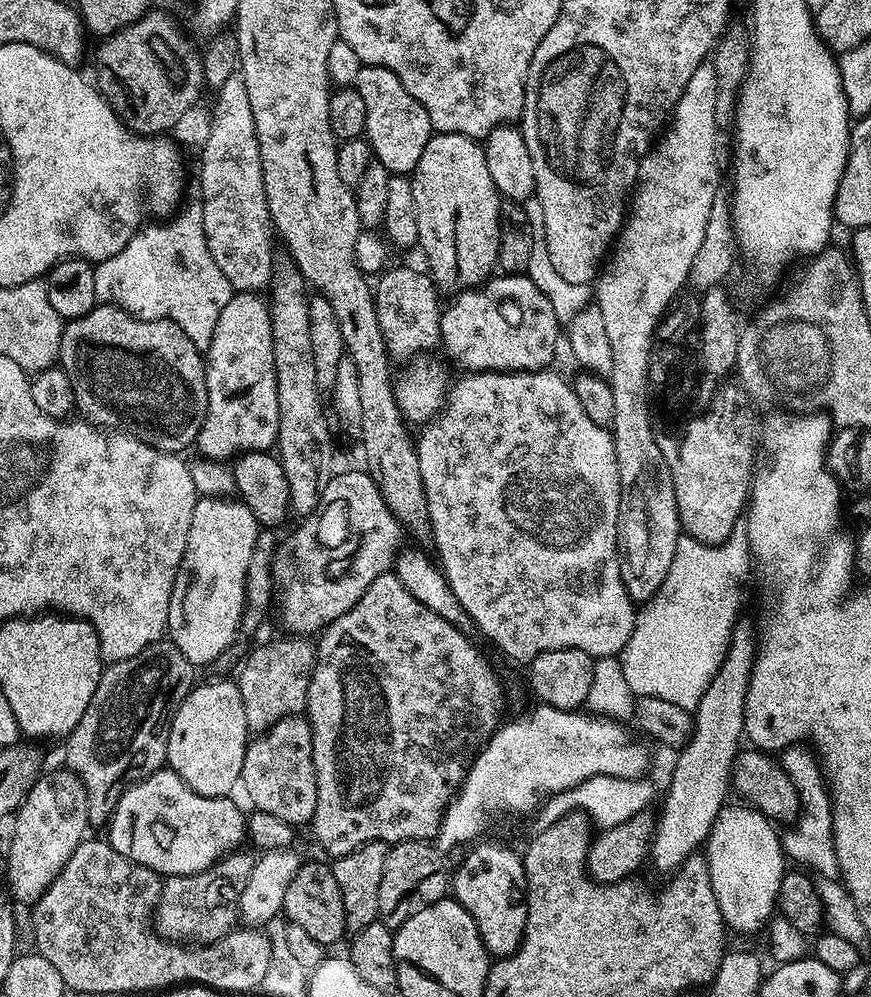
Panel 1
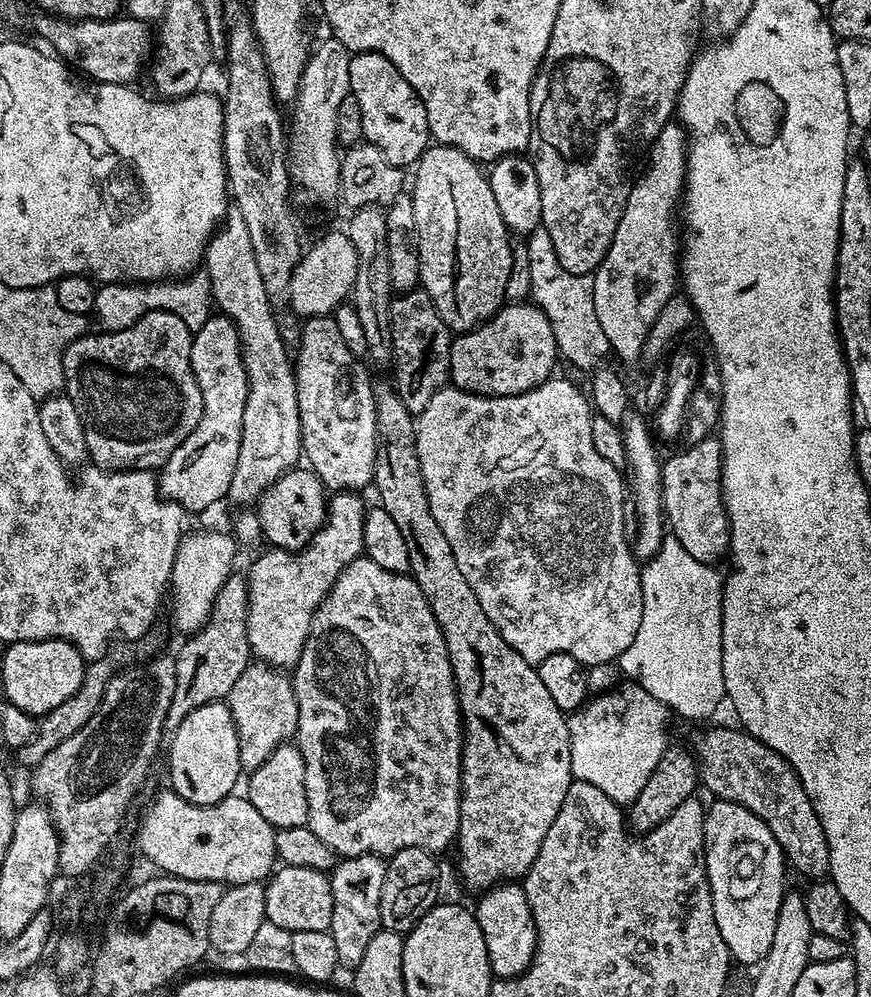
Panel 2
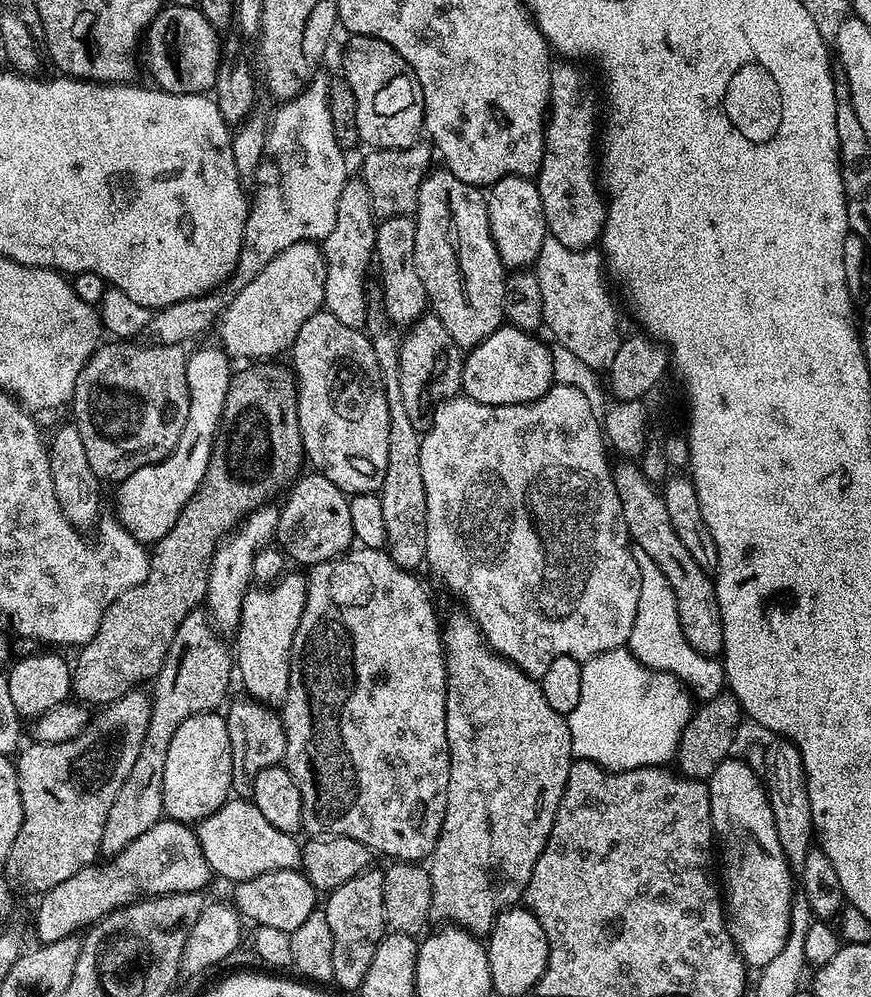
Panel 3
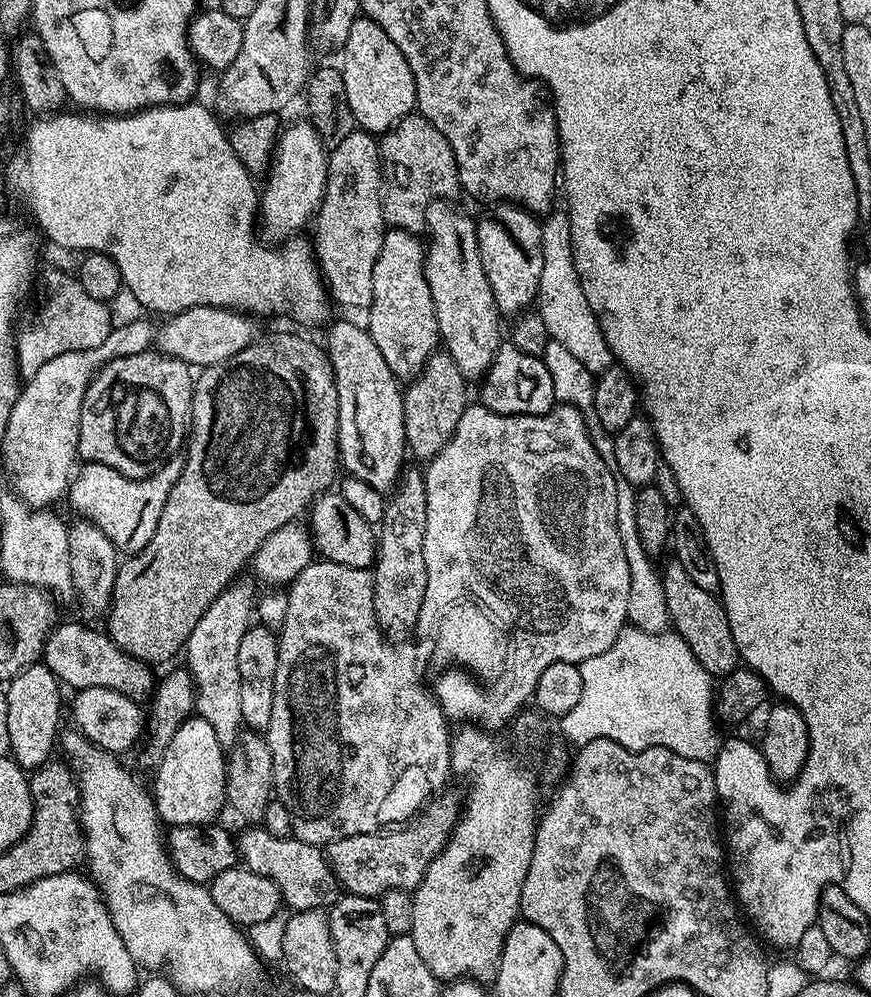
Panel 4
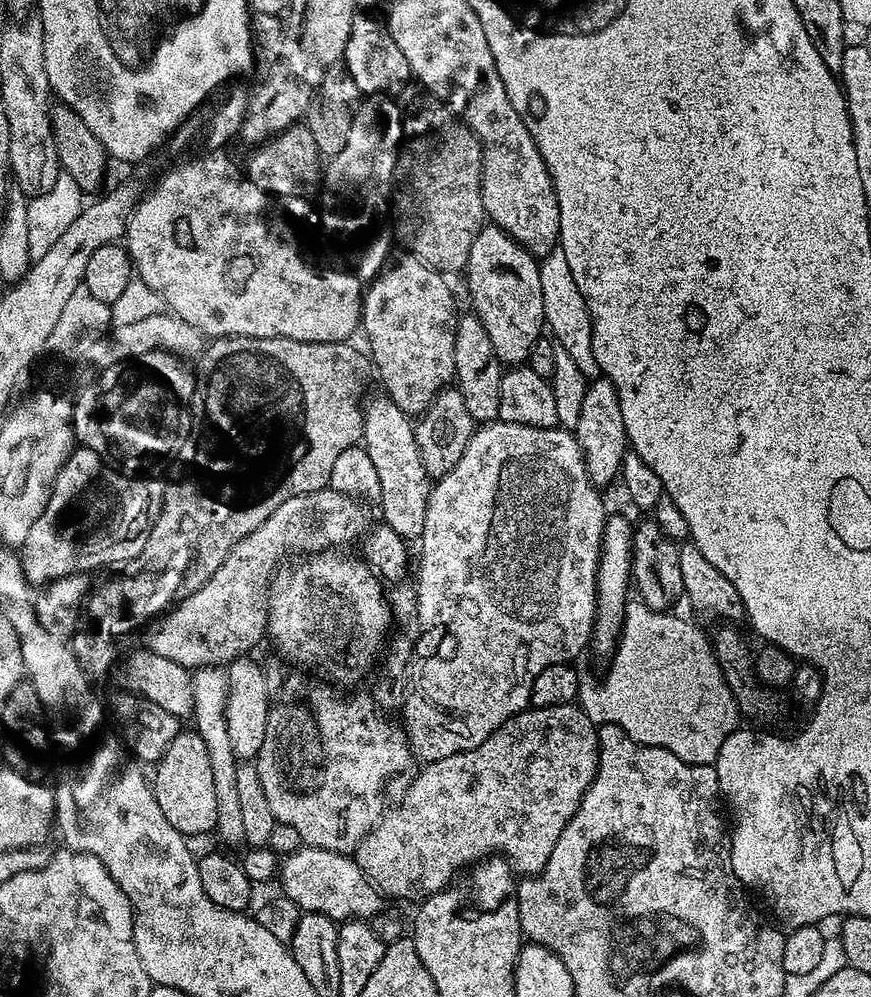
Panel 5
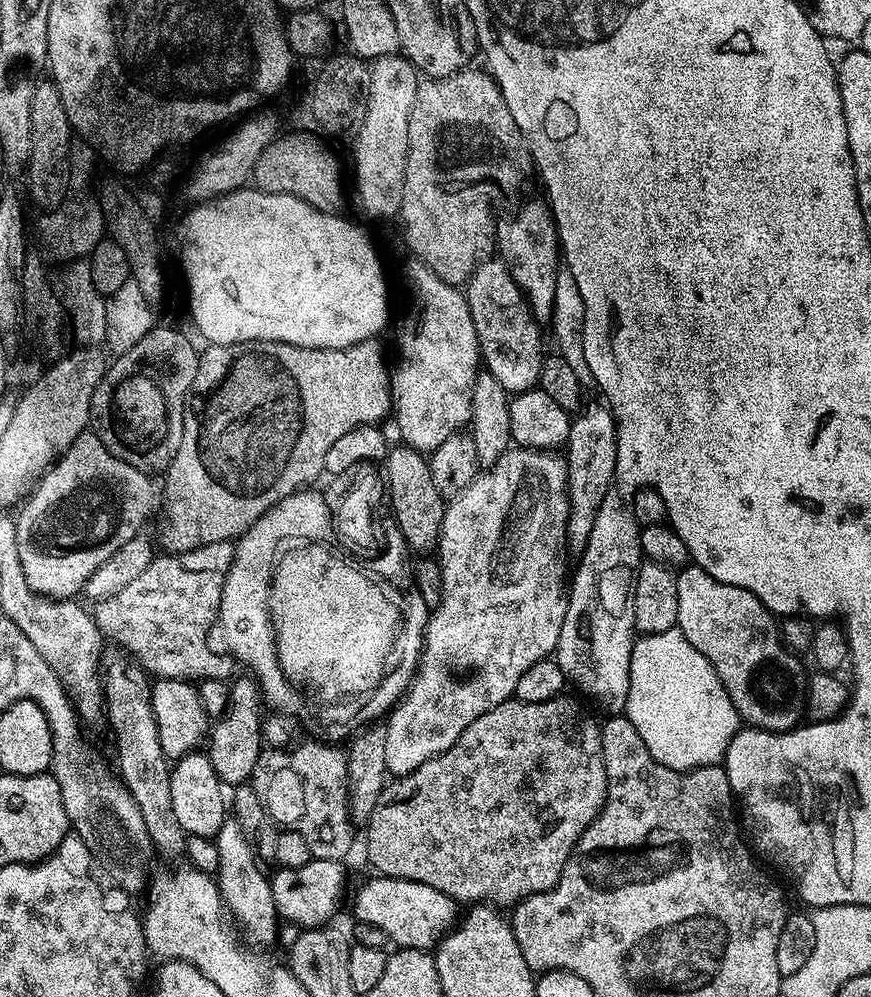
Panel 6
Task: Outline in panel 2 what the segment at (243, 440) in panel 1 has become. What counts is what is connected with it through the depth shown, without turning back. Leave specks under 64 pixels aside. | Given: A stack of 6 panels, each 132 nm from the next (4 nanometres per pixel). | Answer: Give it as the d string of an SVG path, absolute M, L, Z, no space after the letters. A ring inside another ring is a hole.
M209 315L207 322L195 329L190 366L202 390L202 418L198 418L198 426L190 430L190 438L170 454L158 472L161 496L173 500L188 514L204 512L211 504L227 497L238 463L248 398L248 371L244 365L244 350L240 347L240 334L227 316Z

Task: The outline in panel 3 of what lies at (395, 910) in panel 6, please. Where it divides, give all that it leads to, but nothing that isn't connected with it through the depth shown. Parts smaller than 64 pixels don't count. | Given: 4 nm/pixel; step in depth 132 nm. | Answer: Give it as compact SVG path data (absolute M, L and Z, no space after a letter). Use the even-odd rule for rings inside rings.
M232 798L214 814L199 821L200 845L206 854L206 862L213 873L224 880L239 882L249 880L258 874L273 872L276 868L300 868L301 845L290 832L274 830L266 818L254 806L251 799Z

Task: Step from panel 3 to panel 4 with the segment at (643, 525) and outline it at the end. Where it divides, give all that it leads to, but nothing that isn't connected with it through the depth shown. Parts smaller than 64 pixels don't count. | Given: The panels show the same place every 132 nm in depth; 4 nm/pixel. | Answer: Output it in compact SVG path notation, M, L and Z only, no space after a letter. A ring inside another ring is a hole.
M674 558L662 568L662 579L671 627L686 642L686 646L694 650L694 658L702 662L702 670L709 672L713 678L723 678L733 672L738 667L740 652L734 646L734 634L730 634L730 622L719 595L702 590L702 586L696 585Z

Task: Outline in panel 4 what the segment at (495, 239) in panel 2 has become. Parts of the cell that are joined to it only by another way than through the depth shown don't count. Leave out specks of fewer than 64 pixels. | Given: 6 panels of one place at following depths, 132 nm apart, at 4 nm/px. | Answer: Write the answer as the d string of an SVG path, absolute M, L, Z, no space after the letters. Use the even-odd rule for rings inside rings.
M434 200L426 210L424 222L424 273L430 286L430 298L434 298L434 314L438 314L438 330L443 347L448 356L454 358L454 366L462 370L465 382L483 381L502 343L502 317L494 302L490 282L486 282L486 270L482 270L476 220L468 217L462 209L455 208L448 200Z

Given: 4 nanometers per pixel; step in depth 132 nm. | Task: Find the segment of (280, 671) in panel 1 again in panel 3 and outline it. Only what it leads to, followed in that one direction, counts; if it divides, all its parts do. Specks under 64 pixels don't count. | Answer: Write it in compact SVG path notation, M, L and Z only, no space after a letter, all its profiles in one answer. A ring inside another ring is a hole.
M251 698L243 699L233 699L227 705L229 708L224 721L230 734L232 791L237 797L248 798L252 795L254 780L258 778L258 774L262 774L262 770L267 768L277 767L283 761L286 754L286 734L281 713L275 707L259 704Z

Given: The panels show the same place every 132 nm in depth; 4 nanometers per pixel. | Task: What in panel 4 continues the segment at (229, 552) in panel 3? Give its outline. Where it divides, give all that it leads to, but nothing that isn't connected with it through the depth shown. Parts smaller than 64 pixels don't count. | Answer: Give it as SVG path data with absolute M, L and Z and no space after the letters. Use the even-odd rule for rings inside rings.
M244 578L237 579L229 584L222 594L218 594L202 614L202 618L198 618L198 626L190 630L186 645L186 667L196 683L195 715L200 716L214 729L218 746L226 750L234 746L238 734L244 728L242 678L238 678L238 646L242 642L242 634L246 634L250 627L253 616L252 588Z

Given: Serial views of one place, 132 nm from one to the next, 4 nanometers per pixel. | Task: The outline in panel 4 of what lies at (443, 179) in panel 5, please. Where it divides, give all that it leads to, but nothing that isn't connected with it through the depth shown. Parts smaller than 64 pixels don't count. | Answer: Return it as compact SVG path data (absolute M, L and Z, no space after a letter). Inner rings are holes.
M419 114L402 118L383 133L379 141L380 163L384 170L382 210L385 225L404 232L420 234L425 231L424 215L434 200L448 200L461 191L458 166L450 142L442 138L435 126Z

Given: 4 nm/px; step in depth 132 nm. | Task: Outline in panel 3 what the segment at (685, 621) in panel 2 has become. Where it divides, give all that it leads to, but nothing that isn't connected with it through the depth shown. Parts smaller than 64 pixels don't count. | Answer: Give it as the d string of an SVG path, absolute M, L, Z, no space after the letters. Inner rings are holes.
M633 547L632 553L634 554L634 562L638 562L638 570L642 574L642 590L638 593L638 614L634 614L634 626L630 630L630 638L628 639L628 643L626 645L628 651L633 652L647 668L654 668L657 672L669 672L672 676L678 677L678 679L680 679L680 681L690 689L693 697L695 697L697 701L703 702L705 700L709 700L710 698L714 698L726 684L723 663L721 663L719 659L703 656L698 650L694 650L694 646L690 646L690 642L686 642L686 638L682 634L682 626L678 622L678 606L676 605L676 599L674 598L674 590L670 590L670 582L666 582L666 578L662 575L662 570L658 570L658 565L652 561L650 554L646 554L646 550Z

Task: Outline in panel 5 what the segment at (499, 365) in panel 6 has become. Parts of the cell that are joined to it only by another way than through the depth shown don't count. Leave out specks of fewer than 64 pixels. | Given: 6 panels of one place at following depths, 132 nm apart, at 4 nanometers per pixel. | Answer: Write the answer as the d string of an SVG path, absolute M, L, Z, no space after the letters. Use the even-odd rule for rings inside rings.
M488 222L478 238L474 238L474 246L470 246L468 265L464 268L463 275L468 276L471 311L482 322L482 326L486 326L486 334L490 336L494 354L501 365L523 365L546 328L542 306L542 278L537 257L530 255L499 226Z

